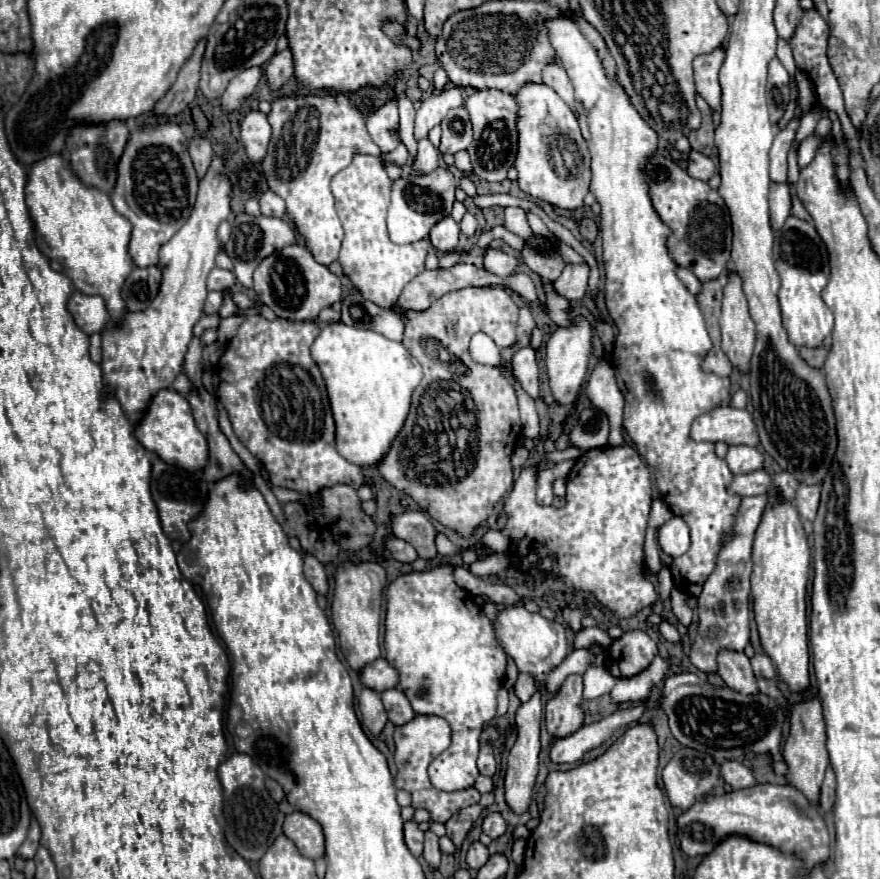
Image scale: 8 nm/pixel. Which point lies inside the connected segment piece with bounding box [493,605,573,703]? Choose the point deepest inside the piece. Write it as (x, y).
(537, 645)

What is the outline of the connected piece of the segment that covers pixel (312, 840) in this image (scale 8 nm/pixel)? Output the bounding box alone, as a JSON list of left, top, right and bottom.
[283,811,325,859]

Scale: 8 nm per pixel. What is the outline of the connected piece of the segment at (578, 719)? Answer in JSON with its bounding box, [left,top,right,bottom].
[545,675,585,739]

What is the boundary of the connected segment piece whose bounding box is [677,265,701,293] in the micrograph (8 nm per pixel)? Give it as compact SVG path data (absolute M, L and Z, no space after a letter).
M677 265L677 277L685 283L685 287L691 291L691 293L697 293L697 291L701 291L701 285L699 285L699 279L689 271L689 269L685 269L685 267L679 267Z

